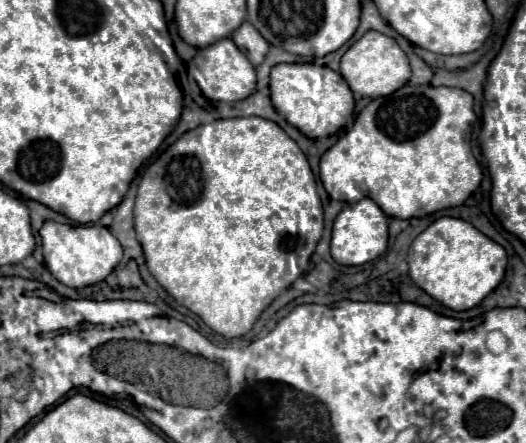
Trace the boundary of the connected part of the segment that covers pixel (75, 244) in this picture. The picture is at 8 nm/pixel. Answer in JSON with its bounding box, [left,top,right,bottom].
[40,220,122,288]

